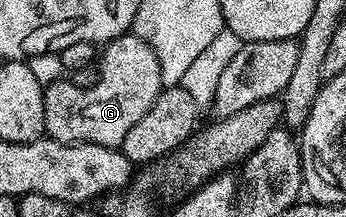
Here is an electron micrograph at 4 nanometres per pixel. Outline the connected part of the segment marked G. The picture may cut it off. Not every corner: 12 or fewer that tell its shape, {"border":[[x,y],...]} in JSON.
{"border":[[118,36],[82,91],[43,88],[46,134],[122,148],[164,90],[156,54]]}

